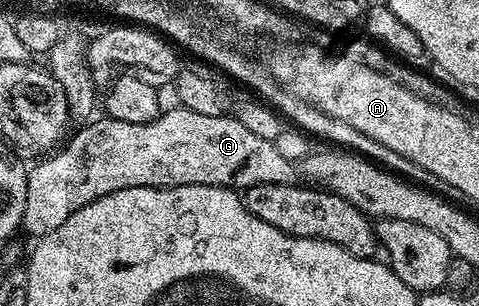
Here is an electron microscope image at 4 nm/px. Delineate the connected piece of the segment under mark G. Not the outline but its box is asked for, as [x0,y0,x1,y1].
[22,106,298,238]

